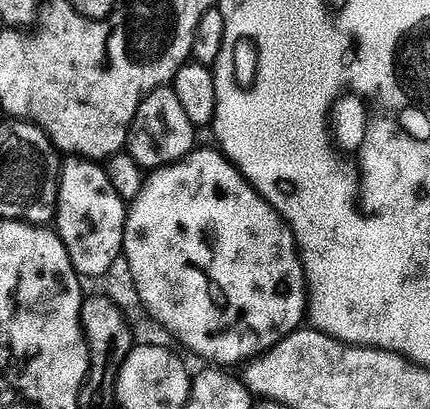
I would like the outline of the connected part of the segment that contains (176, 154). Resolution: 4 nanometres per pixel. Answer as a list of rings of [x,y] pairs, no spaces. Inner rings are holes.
[[[174,87],[155,88],[143,99],[133,118],[125,151],[145,170],[168,168],[196,151],[195,132],[197,125],[189,122],[189,114],[185,114]]]

